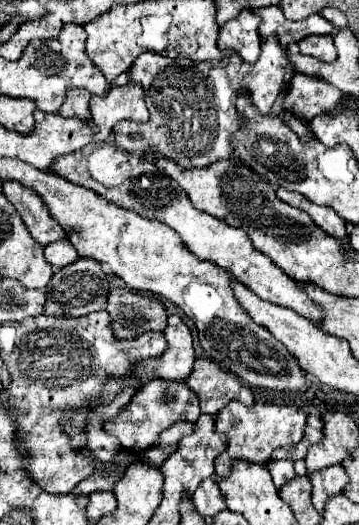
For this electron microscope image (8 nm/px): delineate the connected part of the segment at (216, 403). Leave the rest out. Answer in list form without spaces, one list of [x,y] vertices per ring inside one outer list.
[[[196,359],[194,371],[188,377],[188,385],[192,391],[196,391],[202,413],[208,415],[216,415],[230,401],[240,401],[246,407],[254,405],[254,393],[250,387],[206,359]]]

